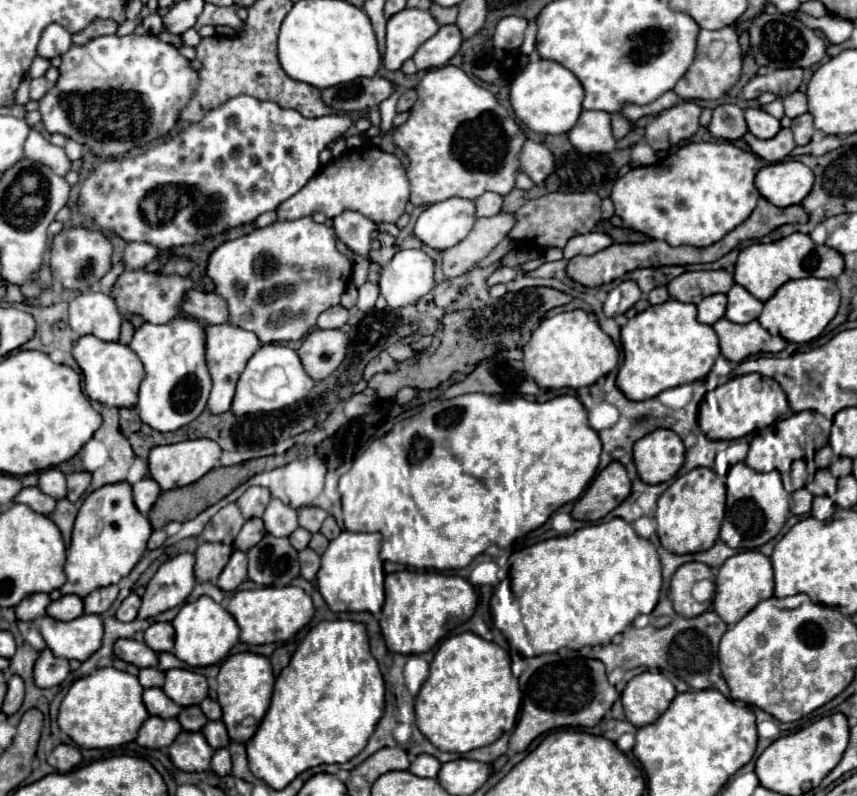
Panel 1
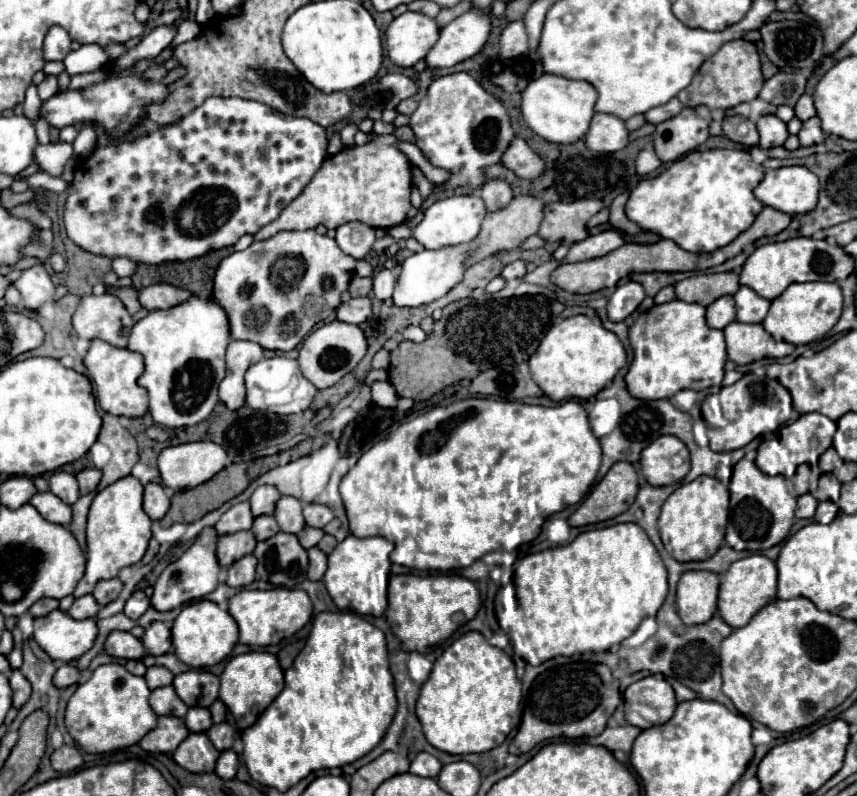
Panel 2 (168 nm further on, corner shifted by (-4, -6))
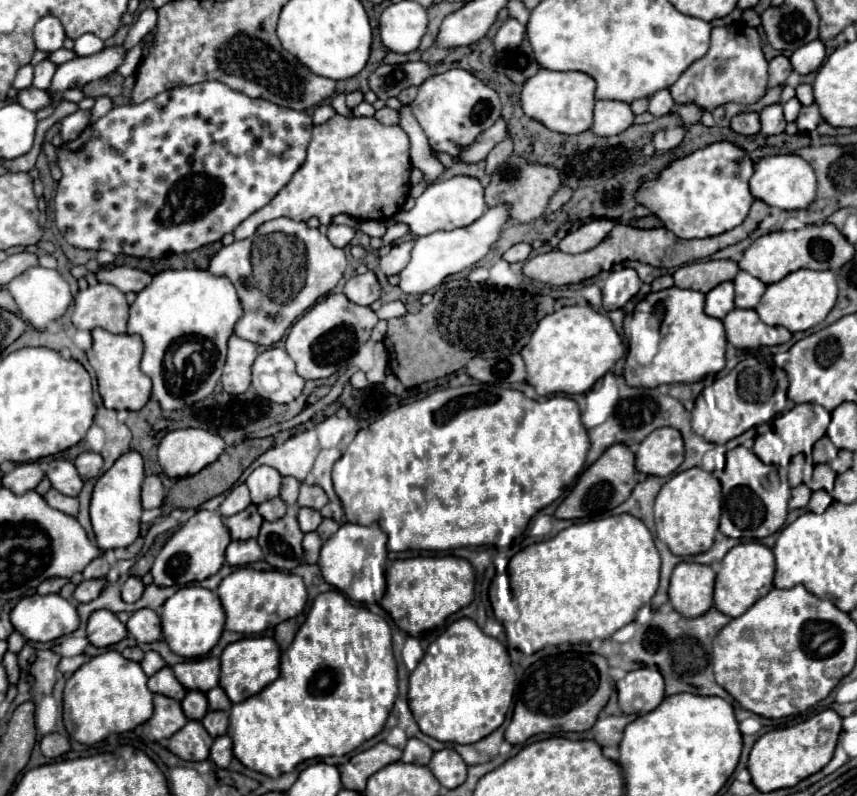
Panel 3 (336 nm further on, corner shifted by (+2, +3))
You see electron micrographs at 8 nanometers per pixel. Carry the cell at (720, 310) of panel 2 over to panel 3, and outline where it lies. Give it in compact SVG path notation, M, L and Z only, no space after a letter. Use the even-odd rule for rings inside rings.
M722 282L706 294L706 314L722 320L730 310L734 310L734 286L732 282Z

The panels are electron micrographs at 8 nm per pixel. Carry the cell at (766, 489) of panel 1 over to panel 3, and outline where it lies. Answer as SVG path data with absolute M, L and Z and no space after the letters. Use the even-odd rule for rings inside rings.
M738 446L726 452L726 468L720 482L724 492L724 506L730 514L730 520L742 532L744 540L766 538L784 526L788 516L790 486L780 480L776 466L766 466L752 450Z

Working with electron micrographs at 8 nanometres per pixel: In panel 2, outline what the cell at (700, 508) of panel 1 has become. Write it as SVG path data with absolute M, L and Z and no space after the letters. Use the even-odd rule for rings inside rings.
M700 475L690 483L682 483L662 505L658 531L666 551L680 563L702 561L712 557L722 541L728 523L728 489L714 477Z

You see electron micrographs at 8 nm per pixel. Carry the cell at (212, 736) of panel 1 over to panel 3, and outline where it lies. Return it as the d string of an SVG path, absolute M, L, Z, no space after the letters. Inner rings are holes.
M208 712L204 718L202 718L202 724L204 728L210 732L212 738L218 738L218 736L224 736L228 732L228 714L226 712Z

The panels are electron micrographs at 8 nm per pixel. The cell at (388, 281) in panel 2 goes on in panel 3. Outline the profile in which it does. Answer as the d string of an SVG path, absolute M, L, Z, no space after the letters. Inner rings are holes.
M404 242L398 246L392 246L392 250L380 258L380 274L382 276L396 276L402 272L402 268L410 260L410 250L414 242Z

